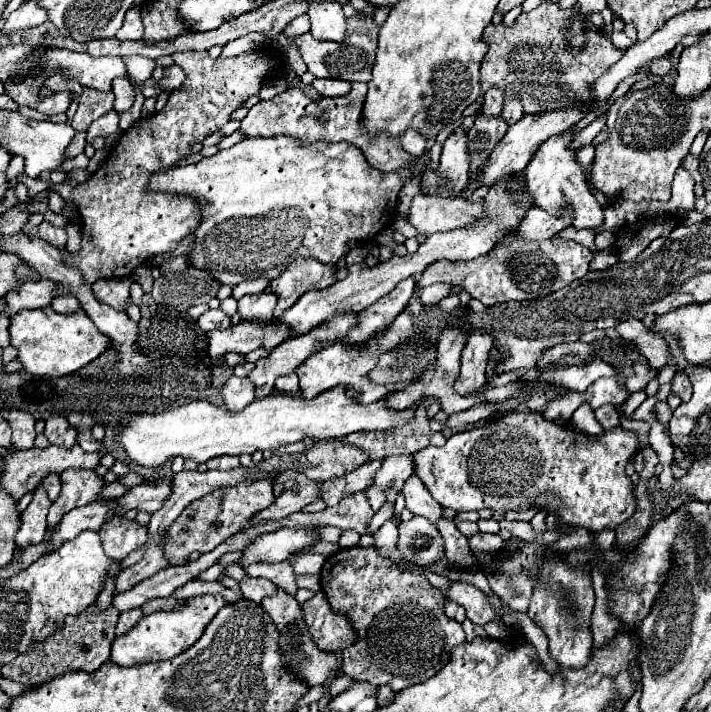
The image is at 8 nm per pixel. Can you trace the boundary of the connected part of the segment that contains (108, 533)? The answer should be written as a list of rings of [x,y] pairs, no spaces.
[[[112,516],[100,530],[104,552],[116,560],[126,558],[132,550],[140,548],[146,542],[146,534],[146,526],[140,526],[136,520],[130,522],[124,516]]]

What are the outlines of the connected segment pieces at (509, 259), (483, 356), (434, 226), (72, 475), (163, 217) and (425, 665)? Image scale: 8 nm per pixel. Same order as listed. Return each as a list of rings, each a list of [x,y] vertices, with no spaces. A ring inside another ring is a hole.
[[[510,232],[510,236],[506,236],[502,244],[496,244],[492,252],[488,252],[486,256],[478,256],[468,262],[438,260],[430,264],[424,270],[422,280],[416,283],[414,294],[406,309],[410,310],[414,316],[418,316],[423,304],[416,298],[416,292],[420,286],[430,286],[436,282],[462,286],[472,298],[480,300],[484,306],[492,306],[506,300],[534,300],[538,296],[556,292],[558,288],[570,284],[572,280],[586,276],[586,272],[590,270],[588,268],[590,260],[592,260],[592,252],[586,246],[576,244],[574,240],[562,240],[560,236],[552,236],[542,242],[530,242],[518,236],[516,232]]]
[[[474,332],[462,350],[460,376],[454,382],[454,390],[460,396],[476,392],[486,384],[486,366],[492,350],[492,340],[484,332]]]
[[[418,194],[412,198],[406,220],[424,234],[446,232],[460,226],[466,226],[478,220],[484,214],[482,200],[470,204],[464,198],[440,198],[440,196],[424,196]]]
[[[66,470],[60,474],[62,492],[52,502],[48,512],[48,526],[54,528],[66,512],[78,506],[86,506],[98,500],[98,492],[104,486],[104,480],[94,470]],[[98,488],[98,490],[92,490]]]
[[[252,50],[252,52],[226,58],[226,60],[212,60],[208,52],[182,52],[174,56],[174,62],[184,68],[186,82],[176,92],[170,92],[170,98],[164,110],[136,122],[134,124],[136,128],[134,126],[128,128],[124,136],[120,138],[120,142],[114,146],[108,162],[98,172],[94,172],[88,182],[78,184],[72,190],[72,202],[78,208],[78,214],[82,218],[82,244],[78,252],[60,248],[60,254],[66,266],[78,268],[82,272],[84,284],[92,286],[96,280],[102,280],[102,278],[126,278],[134,274],[134,270],[140,268],[146,260],[164,252],[172,252],[180,244],[180,240],[186,238],[198,226],[198,214],[196,214],[198,202],[190,200],[188,196],[166,196],[166,194],[146,192],[150,174],[162,168],[174,166],[178,158],[184,158],[190,154],[188,150],[194,142],[202,142],[206,136],[218,132],[228,122],[228,116],[236,108],[240,108],[240,104],[248,96],[258,94],[258,88],[270,74],[270,64],[272,64],[272,70],[278,70],[278,66],[282,64],[280,58],[274,58],[274,56],[266,58],[260,54],[260,50]]]
[[[376,548],[338,550],[326,558],[320,576],[332,610],[346,616],[356,632],[356,642],[342,650],[342,672],[356,682],[386,684],[400,692],[438,674],[452,648],[466,642],[462,624],[444,614],[442,592],[422,574],[402,572]]]

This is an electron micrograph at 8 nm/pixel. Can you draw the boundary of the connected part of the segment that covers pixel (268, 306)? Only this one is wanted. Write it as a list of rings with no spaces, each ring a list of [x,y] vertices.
[[[256,294],[256,296],[242,296],[238,300],[238,314],[242,320],[258,320],[260,324],[268,324],[272,320],[274,310],[274,294]]]

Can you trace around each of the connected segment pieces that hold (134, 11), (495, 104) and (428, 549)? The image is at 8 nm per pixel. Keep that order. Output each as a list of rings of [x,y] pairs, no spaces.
[[[130,8],[124,18],[124,26],[118,30],[118,40],[142,40],[144,38],[144,24],[140,8]]]
[[[490,88],[484,92],[484,104],[482,104],[482,114],[486,116],[500,116],[502,114],[502,90],[500,88]]]
[[[414,516],[408,522],[400,522],[398,530],[396,548],[406,560],[416,562],[418,566],[428,566],[444,558],[444,540],[428,518]]]

